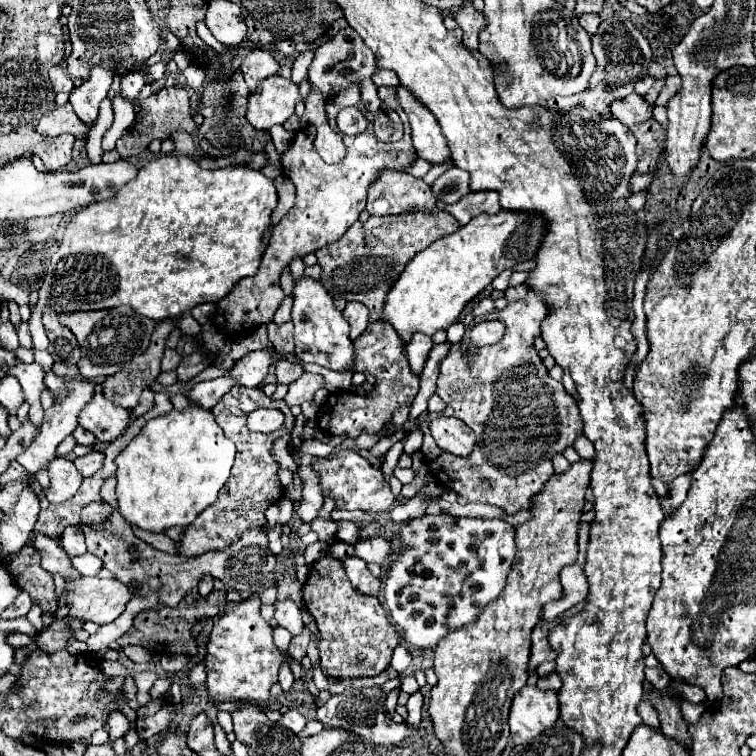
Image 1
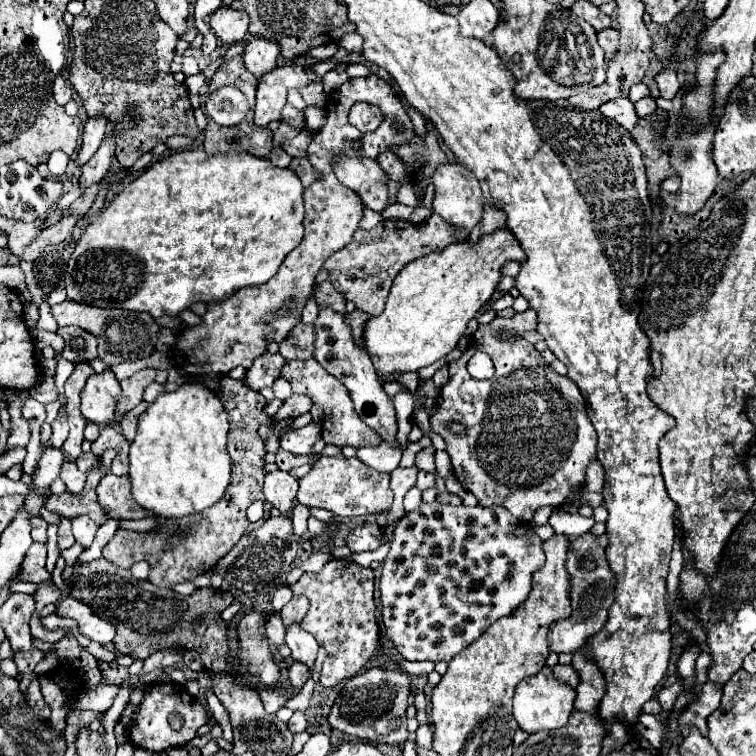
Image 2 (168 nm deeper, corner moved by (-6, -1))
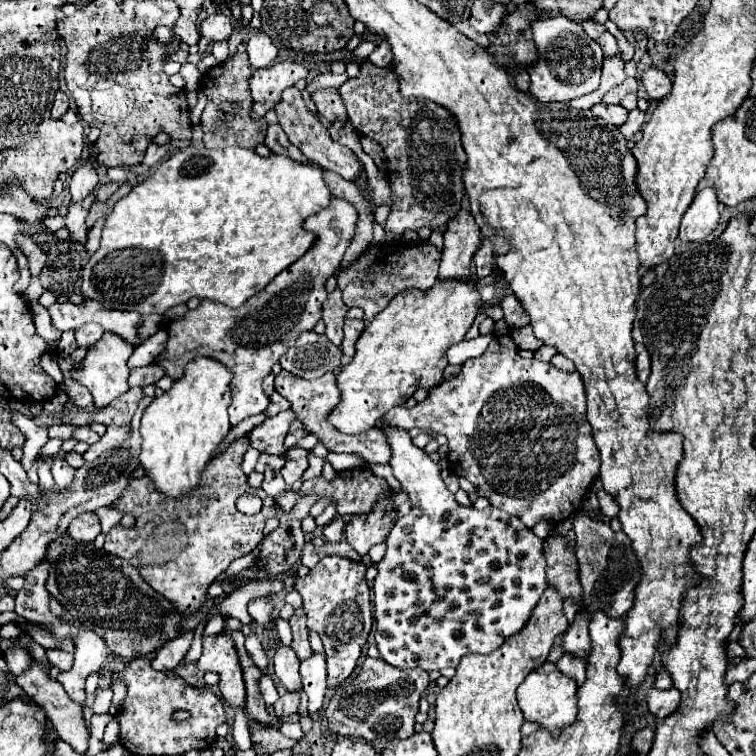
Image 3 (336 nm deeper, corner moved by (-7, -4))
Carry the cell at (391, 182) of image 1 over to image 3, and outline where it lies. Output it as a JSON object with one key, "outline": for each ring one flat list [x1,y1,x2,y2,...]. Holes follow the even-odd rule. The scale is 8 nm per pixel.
{"outline":[[289,87,281,93,281,101,275,105,275,113,277,113,277,119,279,119,279,125,283,127,283,131,287,133,289,141,315,165,327,169,327,171,333,171,333,173,339,173,341,177,345,177,347,181,353,181,353,177,359,173,359,167,363,167,363,163,355,157,355,153,349,149,349,147,343,147,339,145,337,141,331,139,329,131,321,125,321,121,307,109,305,101,303,101,303,95,297,87]]}

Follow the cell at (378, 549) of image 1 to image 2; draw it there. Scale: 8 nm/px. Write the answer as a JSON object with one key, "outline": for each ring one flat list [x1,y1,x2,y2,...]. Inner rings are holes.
{"outline":[[364,524,360,528,354,528,348,538,346,538,346,546,352,552,368,552,368,550,376,550,380,546,382,540,382,532,378,524]]}

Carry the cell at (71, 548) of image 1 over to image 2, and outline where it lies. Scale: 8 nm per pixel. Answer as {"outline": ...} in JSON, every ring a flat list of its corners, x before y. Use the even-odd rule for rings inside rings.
{"outline":[[78,516,78,518,72,520,72,534,74,534,76,542,82,544,84,548,90,548,96,530,98,530,98,524,94,524,94,522,92,522,90,518,86,518,86,516]]}

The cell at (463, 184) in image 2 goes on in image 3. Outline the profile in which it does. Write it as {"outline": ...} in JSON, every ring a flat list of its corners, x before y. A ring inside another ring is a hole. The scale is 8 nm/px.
{"outline":[[467,211,455,219,455,223,449,223,449,229,443,235,445,247,443,247,443,259,439,267,439,279,469,279,469,265,473,253,479,249,481,243,481,231]]}

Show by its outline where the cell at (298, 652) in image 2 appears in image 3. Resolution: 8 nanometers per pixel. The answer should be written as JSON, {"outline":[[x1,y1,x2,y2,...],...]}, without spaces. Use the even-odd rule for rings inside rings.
{"outline":[[313,653,311,659,305,659,301,663,301,677,303,677,303,689,309,697,307,709,309,713,319,713,323,709,323,699,327,689,325,657,319,653]]}

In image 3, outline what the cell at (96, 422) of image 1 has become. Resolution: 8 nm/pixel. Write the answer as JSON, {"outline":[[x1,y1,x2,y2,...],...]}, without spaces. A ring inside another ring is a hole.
{"outline":[[105,331,103,337,95,345,89,347,87,357,83,359,81,367,73,373,73,379,79,381,81,385,85,385,91,391,93,403,95,403,97,409,107,407,107,403,111,403,115,397,123,395,129,389,129,383,127,383,127,377,129,377,127,359,131,357,131,353,133,353,133,345,131,343,127,343,125,339,121,339,115,333]]}

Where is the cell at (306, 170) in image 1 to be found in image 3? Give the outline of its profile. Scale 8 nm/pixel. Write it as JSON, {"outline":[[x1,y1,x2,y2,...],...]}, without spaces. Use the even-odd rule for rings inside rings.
{"outline":[[333,197,331,207,305,219,305,229,317,235,315,247,297,259,283,275,277,275,263,291,253,295,239,311,231,311,221,303,203,299,201,305,193,311,187,311,183,317,167,323,167,343,163,351,153,361,159,365,165,375,179,379,183,367,191,357,211,357,235,373,231,381,233,403,229,407,231,427,241,423,249,415,263,413,269,397,261,389,261,381,271,373,271,367,287,353,287,349,297,341,303,331,311,331,321,319,321,305,327,297,325,281,339,269,345,249,349,247,355,231,355,209,349,203]]}

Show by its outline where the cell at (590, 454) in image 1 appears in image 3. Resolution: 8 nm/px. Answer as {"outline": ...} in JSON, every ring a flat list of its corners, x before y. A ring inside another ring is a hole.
{"outline":[[599,491,599,493,597,493,597,499,599,499,599,505,601,505,601,511,603,511,609,519,615,519,617,513,619,513,619,505,615,503,615,499,613,499,607,491]]}

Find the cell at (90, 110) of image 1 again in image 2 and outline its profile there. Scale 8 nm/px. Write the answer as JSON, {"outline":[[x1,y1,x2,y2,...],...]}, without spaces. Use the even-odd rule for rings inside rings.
{"outline":[[94,116,86,122,84,126,84,134,82,134,82,148,78,152,78,158,76,158,76,164,84,164,92,158,92,154,98,150,104,134,106,134,106,118,104,116]]}

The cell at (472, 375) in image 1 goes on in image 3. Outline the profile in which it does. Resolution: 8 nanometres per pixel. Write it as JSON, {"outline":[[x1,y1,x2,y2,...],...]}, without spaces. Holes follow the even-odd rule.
{"outline":[[509,333,507,335,497,335,491,345,487,347,487,351,477,357,477,359,467,359,461,367,461,373,455,377,455,379,449,379,449,381,443,381,439,387,433,387,429,397,421,403,417,403,415,407,407,409,407,407,395,407,391,409,385,417,383,417,383,427,399,427,399,429,425,429,425,431,431,431,431,433,443,433,447,435,449,439,449,465,453,469,455,475,459,477,465,477,469,479,477,493,481,497,485,497,491,505,507,511,509,515,515,515,523,521,525,527,533,527,537,525,539,521,549,521,549,523,559,523,577,514,583,507,583,501,587,497,587,491,593,483,593,479,597,477,599,473,599,449,595,447,595,441,593,441,593,435,591,435,591,427,585,419,585,385,583,385,583,377,579,375,579,371,559,371,557,367,553,365,543,365,535,359,523,359,517,351,517,347,513,345]]}

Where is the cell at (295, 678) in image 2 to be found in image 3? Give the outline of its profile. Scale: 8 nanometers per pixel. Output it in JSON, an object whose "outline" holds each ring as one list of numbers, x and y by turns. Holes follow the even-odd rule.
{"outline":[[285,693,283,697,277,699,273,711,277,717,289,717,297,713,297,705,299,705,299,693]]}

